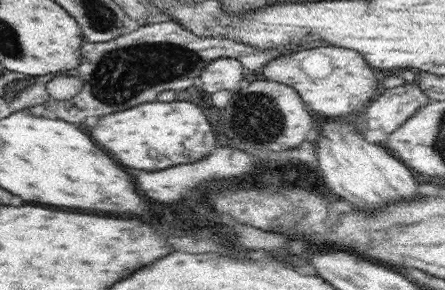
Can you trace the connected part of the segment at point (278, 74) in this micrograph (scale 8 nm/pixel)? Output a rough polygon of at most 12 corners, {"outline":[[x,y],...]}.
{"outline":[[320,46],[282,55],[266,80],[308,109],[352,119],[379,86],[360,54]]}

